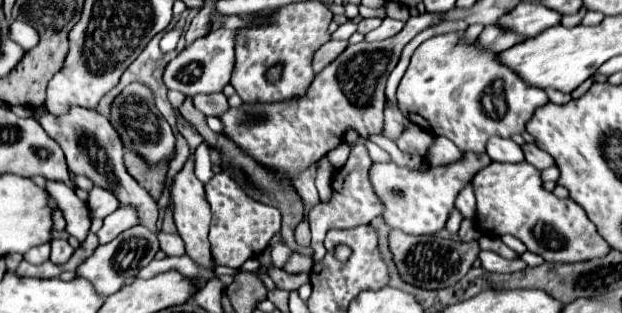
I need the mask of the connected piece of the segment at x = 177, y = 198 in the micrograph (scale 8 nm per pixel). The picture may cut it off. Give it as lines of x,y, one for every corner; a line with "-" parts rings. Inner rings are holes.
190,155
184,169
174,177
174,183
172,183
172,189
170,189
170,201
174,203
174,221
176,221
176,227
178,227
178,235
182,237
182,241
186,245
186,255
196,265
204,267
206,271
214,271
216,263
212,261
210,241
208,241
212,214
210,205
205,198
204,184
195,176
194,162
194,155

